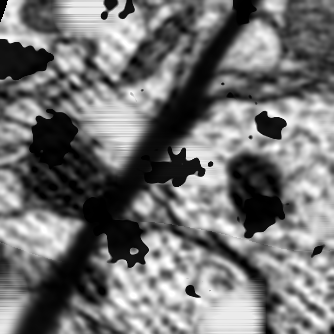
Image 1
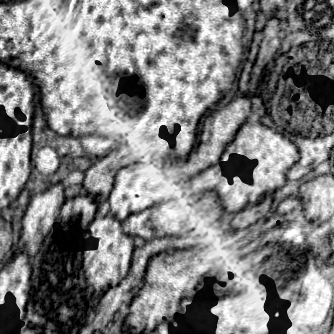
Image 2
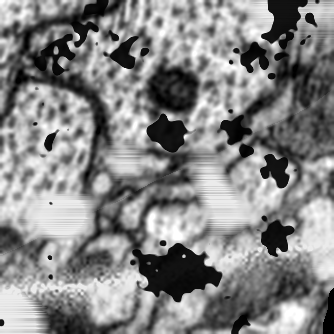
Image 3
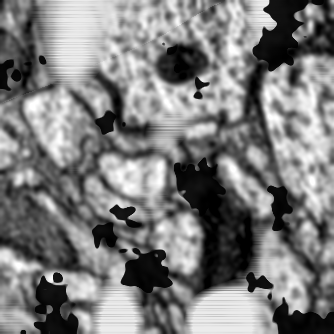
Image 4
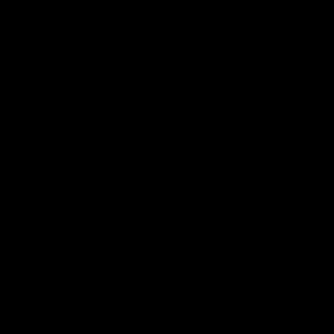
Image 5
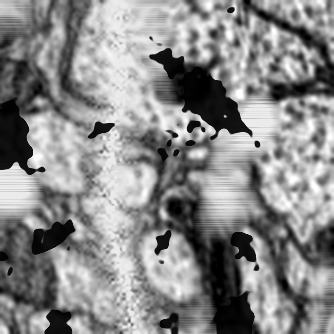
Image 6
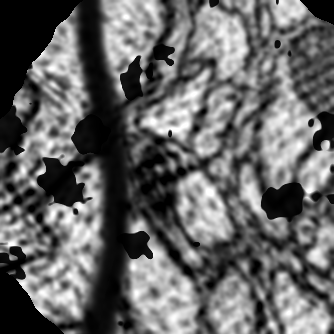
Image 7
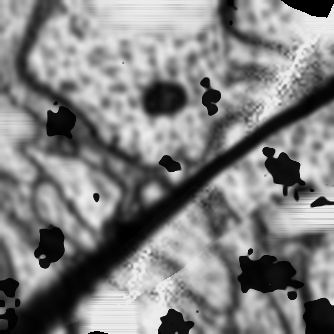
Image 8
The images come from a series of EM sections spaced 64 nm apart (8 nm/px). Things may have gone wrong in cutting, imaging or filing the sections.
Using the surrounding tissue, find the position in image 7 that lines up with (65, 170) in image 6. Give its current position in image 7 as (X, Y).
(225, 61)

